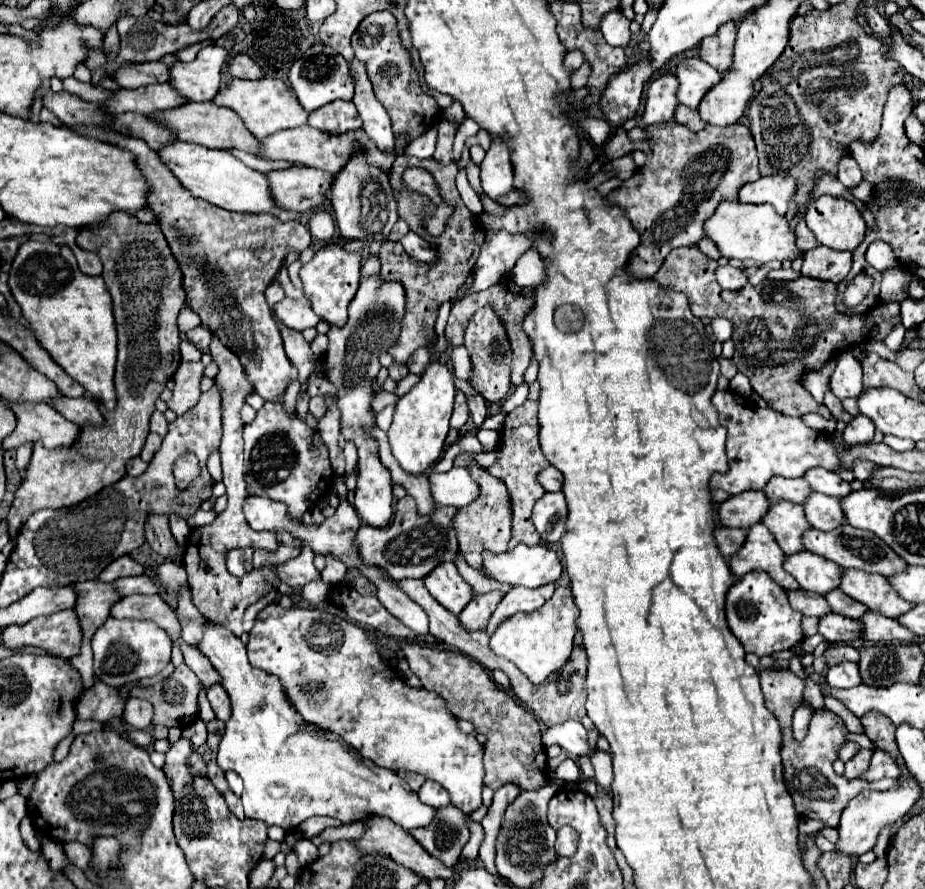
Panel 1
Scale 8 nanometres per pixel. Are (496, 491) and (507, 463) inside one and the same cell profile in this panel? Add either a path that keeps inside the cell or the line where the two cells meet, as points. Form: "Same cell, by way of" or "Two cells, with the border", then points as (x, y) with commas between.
Two cells, with the border (486, 470), (488, 474), (504, 482), (510, 495), (512, 533), (507, 551)

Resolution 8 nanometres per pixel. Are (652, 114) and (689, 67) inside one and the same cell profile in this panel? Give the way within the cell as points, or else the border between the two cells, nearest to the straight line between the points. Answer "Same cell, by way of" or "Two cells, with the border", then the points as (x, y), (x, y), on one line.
Two cells, with the border (673, 71), (676, 75), (676, 78), (679, 80), (679, 85), (677, 85), (676, 94), (679, 104)

